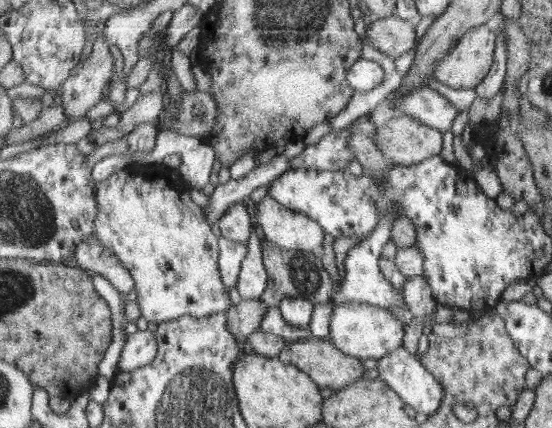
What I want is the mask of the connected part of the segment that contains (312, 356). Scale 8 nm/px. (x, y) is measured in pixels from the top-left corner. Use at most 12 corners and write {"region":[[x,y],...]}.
{"region":[[331,340],[290,343],[282,359],[336,392],[363,378],[365,364]]}

